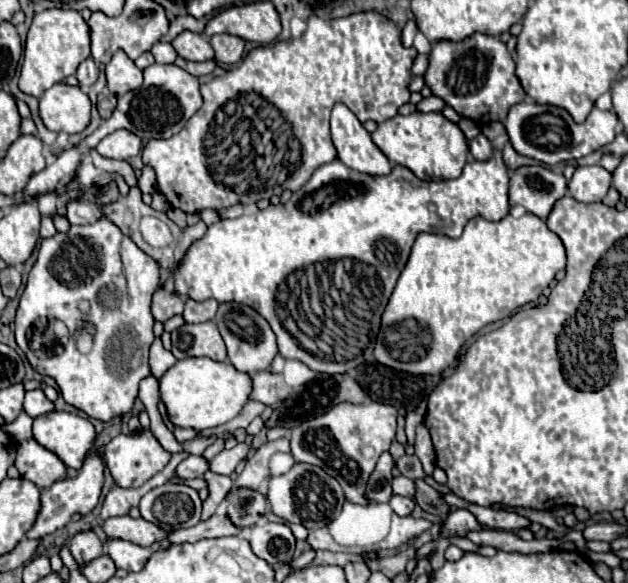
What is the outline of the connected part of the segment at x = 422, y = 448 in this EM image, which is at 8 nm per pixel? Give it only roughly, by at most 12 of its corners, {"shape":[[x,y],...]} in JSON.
{"shape":[[417,426],[415,456],[427,476],[435,470],[435,452],[429,432]]}

